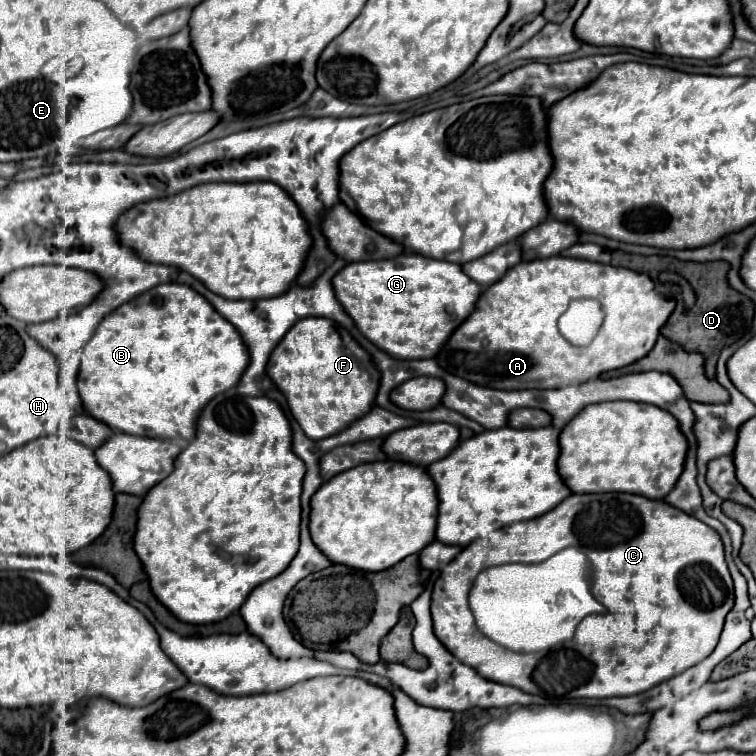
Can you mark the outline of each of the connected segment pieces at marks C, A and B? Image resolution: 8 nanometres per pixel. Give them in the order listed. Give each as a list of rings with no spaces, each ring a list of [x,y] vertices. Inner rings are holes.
[[[575,493],[537,519],[493,531],[485,539],[477,539],[463,547],[461,555],[457,555],[457,559],[453,559],[441,571],[433,585],[431,617],[437,639],[441,639],[441,643],[457,659],[461,659],[461,663],[473,667],[489,681],[513,685],[525,693],[541,695],[551,701],[605,699],[643,693],[709,657],[719,641],[725,617],[733,609],[733,601],[733,581],[725,563],[723,543],[711,527],[665,501],[655,501],[641,495]],[[569,545],[577,545],[589,557],[595,577],[593,597],[605,605],[607,613],[585,617],[571,641],[547,653],[515,653],[493,643],[489,637],[477,631],[467,605],[467,595],[479,571],[505,563],[541,563]]]
[[[563,255],[523,261],[483,291],[475,311],[469,315],[469,319],[465,319],[465,323],[461,323],[461,327],[457,327],[443,351],[437,355],[437,361],[449,373],[493,389],[557,389],[577,385],[595,379],[605,371],[621,369],[643,359],[655,347],[661,327],[671,317],[673,309],[675,301],[659,295],[655,291],[655,283],[645,273]],[[573,299],[597,299],[605,313],[595,341],[585,347],[571,345],[557,327],[557,319]]]
[[[165,283],[117,307],[99,323],[83,349],[79,393],[83,407],[89,411],[87,415],[107,423],[111,429],[141,437],[191,441],[205,403],[221,391],[235,387],[241,371],[245,371],[245,363],[249,363],[249,351],[237,329],[223,315],[217,315],[209,301],[189,285]]]

